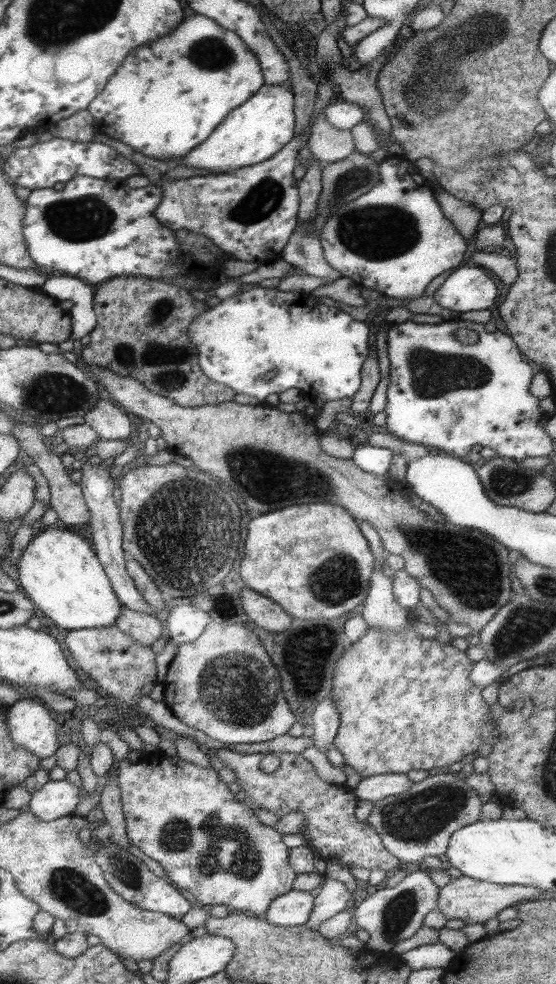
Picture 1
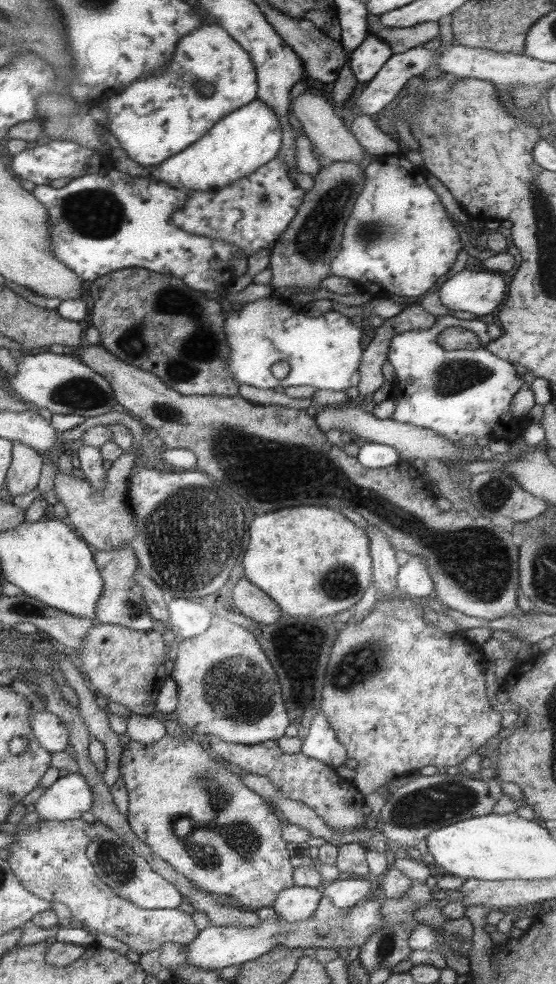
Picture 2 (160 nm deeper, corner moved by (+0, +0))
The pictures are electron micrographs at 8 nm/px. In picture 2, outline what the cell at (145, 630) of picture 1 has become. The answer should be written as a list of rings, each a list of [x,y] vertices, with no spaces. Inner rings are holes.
[[[124,544],[115,550],[97,550],[90,549],[93,562],[95,563],[97,572],[100,574],[102,580],[102,589],[96,602],[96,611],[94,619],[101,624],[119,625],[125,628],[147,632],[157,628],[155,621],[151,618],[148,611],[148,606],[142,599],[140,589],[136,586],[133,578],[136,572],[135,563],[136,556],[129,547]]]

